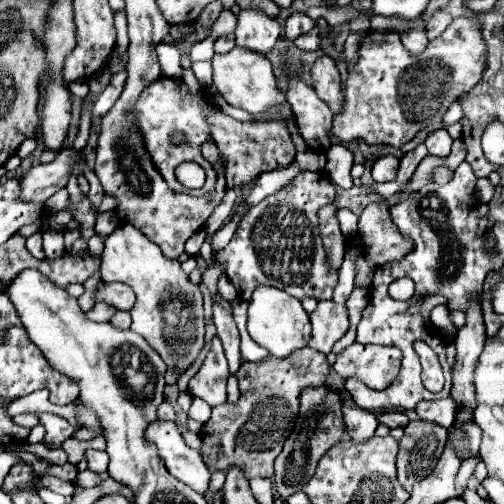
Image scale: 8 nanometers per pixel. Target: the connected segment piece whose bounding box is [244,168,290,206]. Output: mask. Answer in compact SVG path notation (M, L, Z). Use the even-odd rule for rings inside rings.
M274 168L274 170L270 170L270 172L260 174L258 180L256 180L256 184L254 184L254 188L252 188L252 192L246 196L244 202L246 202L248 206L254 206L254 204L262 202L266 196L278 192L286 180L290 180L290 178L286 176L286 168Z

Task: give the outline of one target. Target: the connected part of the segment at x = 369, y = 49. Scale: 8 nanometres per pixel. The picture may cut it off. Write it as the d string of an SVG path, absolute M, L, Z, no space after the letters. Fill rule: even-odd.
M468 18L454 20L438 38L430 40L426 50L418 56L414 56L412 52L406 52L396 32L370 30L358 50L358 58L360 58L358 64L348 70L350 76L346 86L346 102L342 112L334 116L332 132L342 142L364 140L366 144L390 144L394 148L402 148L420 130L428 126L440 126L442 124L440 112L444 112L452 102L462 98L466 92L470 92L470 88L478 84L482 68L484 68L484 54L486 54L486 48L482 42L480 24Z

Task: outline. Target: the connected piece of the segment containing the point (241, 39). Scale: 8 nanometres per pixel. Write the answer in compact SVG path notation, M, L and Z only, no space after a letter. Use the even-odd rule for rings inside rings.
M240 10L236 24L236 46L248 48L258 54L268 54L280 38L280 24L276 18L260 10Z

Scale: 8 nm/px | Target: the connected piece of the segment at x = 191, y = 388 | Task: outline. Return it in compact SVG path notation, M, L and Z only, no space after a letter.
M218 336L212 340L212 348L206 354L202 366L194 374L188 384L188 392L206 400L210 406L218 406L226 402L226 380L228 380L228 362L222 350L222 342Z

